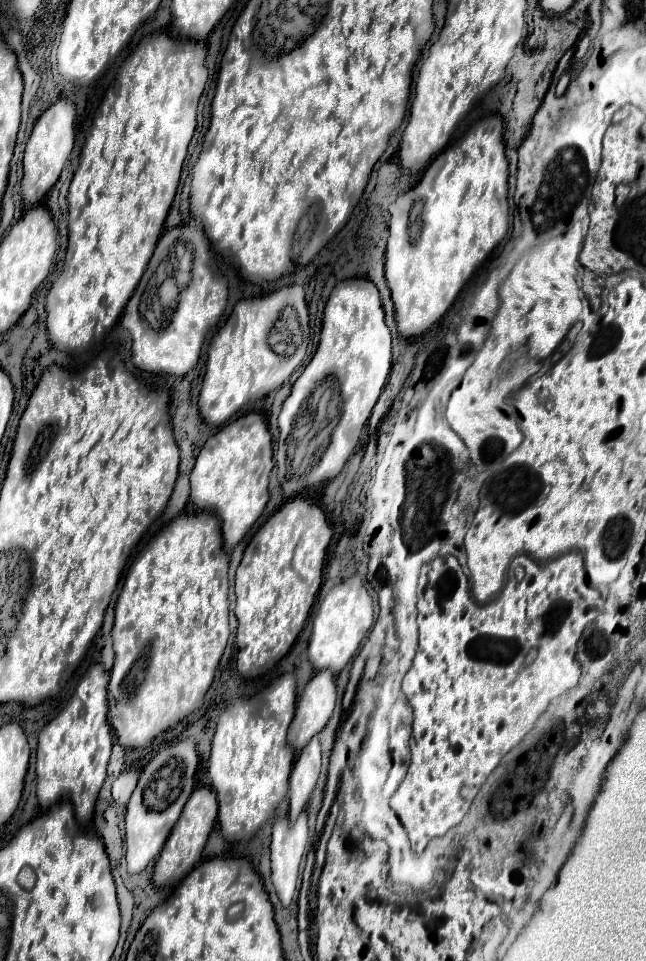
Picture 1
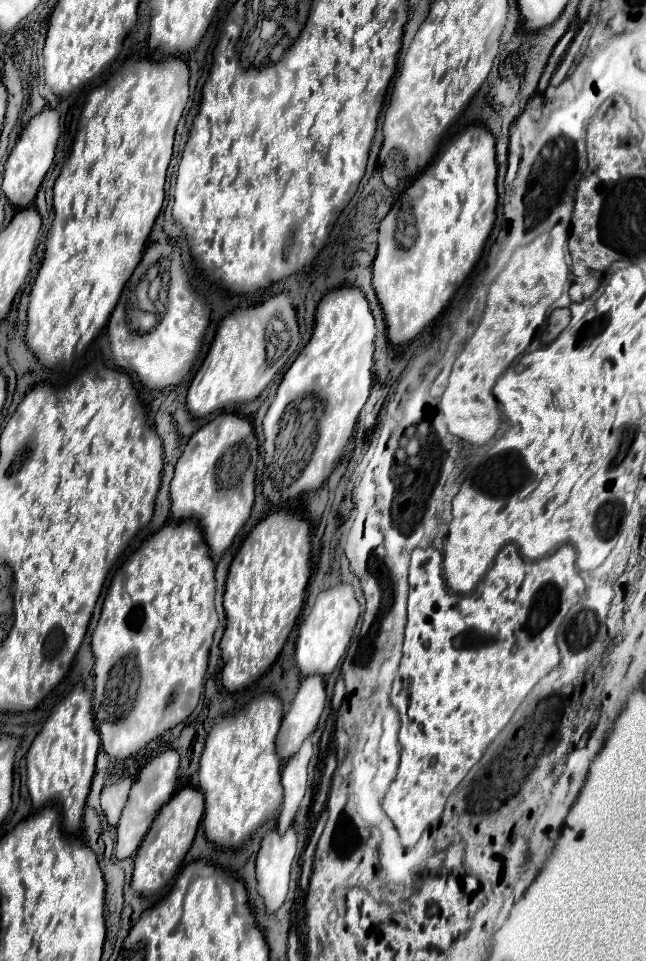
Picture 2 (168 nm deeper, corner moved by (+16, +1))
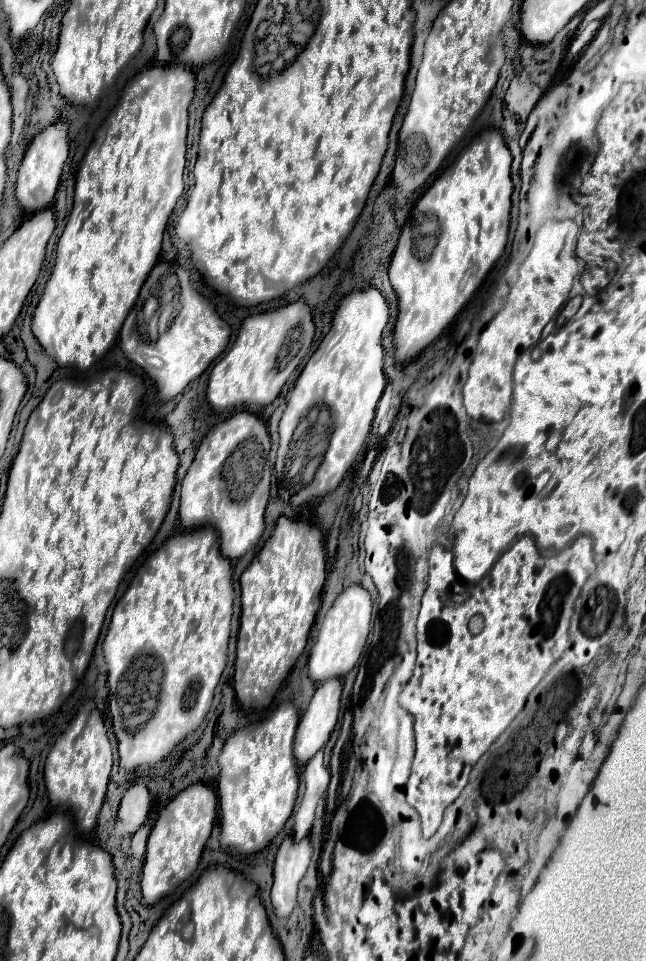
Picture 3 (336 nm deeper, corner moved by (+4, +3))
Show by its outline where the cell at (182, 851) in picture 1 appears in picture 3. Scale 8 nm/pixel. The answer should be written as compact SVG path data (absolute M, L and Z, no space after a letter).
M192 784L184 788L170 804L160 812L148 838L146 864L142 868L142 902L158 902L162 896L178 888L198 868L206 840L210 838L216 818L216 794L206 784Z

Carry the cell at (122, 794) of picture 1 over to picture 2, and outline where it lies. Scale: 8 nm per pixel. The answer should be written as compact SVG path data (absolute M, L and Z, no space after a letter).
M122 778L122 780L118 780L114 784L106 784L102 788L100 804L102 804L102 812L104 812L110 826L116 826L116 822L120 820L120 812L124 808L126 798L128 798L130 784L132 784L130 778Z

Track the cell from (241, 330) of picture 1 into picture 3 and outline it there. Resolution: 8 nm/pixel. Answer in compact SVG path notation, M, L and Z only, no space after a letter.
M298 300L298 302L292 302L292 304L278 308L278 310L248 316L242 322L242 328L238 332L236 342L232 344L232 348L224 354L224 358L220 358L220 362L210 372L206 398L216 412L224 412L224 408L254 406L254 404L268 406L276 400L276 396L280 394L288 376L300 364L298 358L302 358L302 352L300 352L300 356L296 356L294 362L288 362L286 366L278 364L278 354L282 350L282 344L286 342L288 332L302 324L304 312L308 314L310 308L306 306L304 300Z

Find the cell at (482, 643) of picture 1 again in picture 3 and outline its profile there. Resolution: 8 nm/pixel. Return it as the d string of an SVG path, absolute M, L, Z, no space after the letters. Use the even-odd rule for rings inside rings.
M524 536L516 540L504 552L504 556L498 558L488 576L478 584L458 580L452 564L452 552L442 546L432 548L428 564L428 588L422 596L422 608L418 616L418 660L410 682L400 694L400 706L416 718L416 758L406 784L406 800L422 818L424 838L430 838L438 830L446 806L460 796L476 760L516 718L528 694L544 678L548 668L564 654L564 650L570 648L568 624L572 606L582 584L596 568L592 540L588 536L576 538L560 554L548 558L540 556L530 536ZM452 592L466 592L466 600L462 604L446 604L444 598ZM474 614L482 614L486 620L486 626L480 634L470 634L468 630L468 622Z

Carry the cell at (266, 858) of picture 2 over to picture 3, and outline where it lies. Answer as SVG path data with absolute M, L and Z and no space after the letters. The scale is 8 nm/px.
M286 838L276 854L274 862L274 886L272 886L272 906L278 918L288 918L296 906L298 882L306 874L312 856L312 846L308 838L296 844Z

